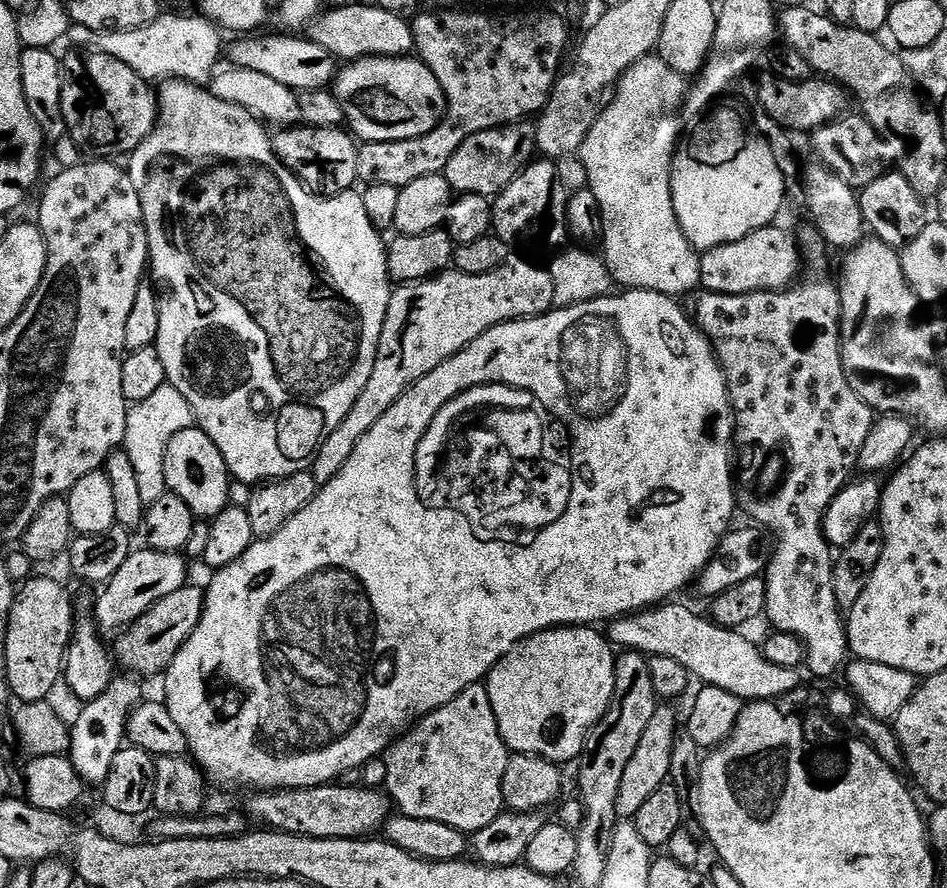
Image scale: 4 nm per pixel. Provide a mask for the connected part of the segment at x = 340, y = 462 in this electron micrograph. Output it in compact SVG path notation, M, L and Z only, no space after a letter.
M509 258L490 274L445 270L415 284L397 287L386 314L370 382L338 430L327 439L324 449L316 454L310 471L316 477L317 485L329 484L340 473L364 435L382 418L382 414L386 414L386 410L390 410L390 406L398 402L400 395L423 376L442 366L442 362L451 356L463 352L494 326L511 320L544 316L552 311L555 302L551 271L516 258Z

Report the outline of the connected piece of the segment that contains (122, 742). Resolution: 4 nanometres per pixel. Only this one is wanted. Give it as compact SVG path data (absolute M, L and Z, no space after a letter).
M136 678L128 679L132 680L113 680L108 685L106 694L87 701L81 707L76 724L71 727L70 759L81 778L89 785L103 786L107 782L110 770L114 766L114 758L118 758L120 751L126 747L128 720L142 703L141 681Z

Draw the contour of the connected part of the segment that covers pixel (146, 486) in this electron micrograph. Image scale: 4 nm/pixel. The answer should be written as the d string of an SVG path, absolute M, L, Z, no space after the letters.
M167 382L158 390L154 390L150 398L129 407L122 448L128 454L135 477L138 478L139 493L145 506L158 502L158 498L162 498L168 492L164 473L166 450L176 434L193 427L193 424L194 413L190 402L186 402L186 398L178 394L175 386Z

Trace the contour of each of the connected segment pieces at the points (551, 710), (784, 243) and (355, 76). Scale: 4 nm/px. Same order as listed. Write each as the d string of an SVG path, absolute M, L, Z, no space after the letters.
M569 626L567 628L548 628L545 632L539 632L522 643L516 645L492 668L486 677L486 687L490 694L490 706L494 706L494 718L498 718L498 730L504 739L504 745L509 753L522 756L537 756L543 760L550 760L557 766L564 766L567 760L576 760L584 752L584 743L592 732L592 727L608 712L608 707L613 707L616 700L616 662L618 656L614 651L607 635L603 631L592 626Z
M776 227L759 228L757 232L746 234L746 238L738 238L738 242L707 249L700 256L699 287L714 296L783 292L784 289L792 287L802 272L798 240L793 233L791 236Z
M412 56L351 61L339 71L330 92L344 108L351 135L366 144L417 140L433 132L448 110L448 97L438 78L422 60Z

